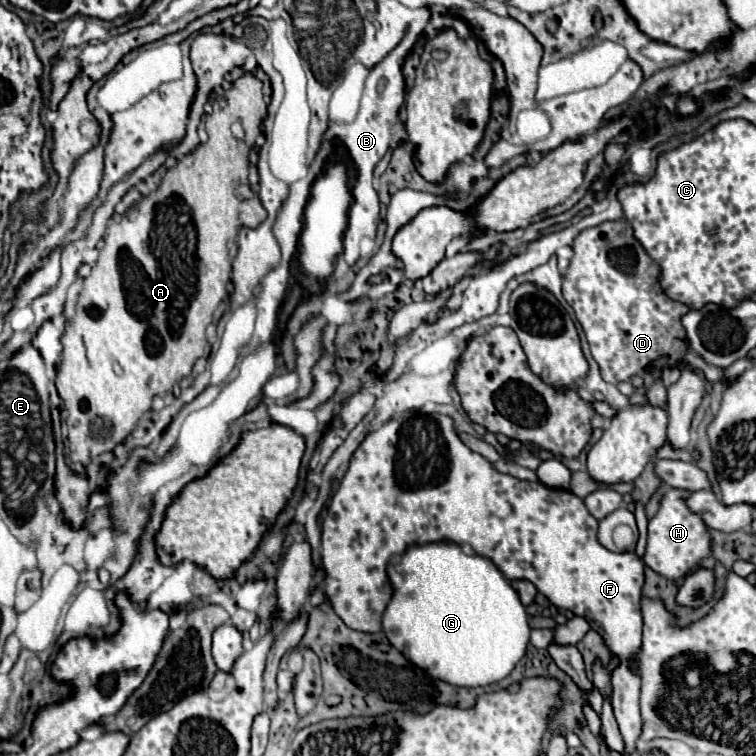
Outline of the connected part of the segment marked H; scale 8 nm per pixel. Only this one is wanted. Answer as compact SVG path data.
M670 488L660 500L656 516L648 522L648 544L642 562L644 566L668 580L682 580L690 568L694 568L700 560L712 554L710 528L706 526L702 516L694 514L686 504L690 494L690 490Z

